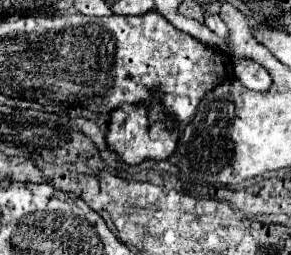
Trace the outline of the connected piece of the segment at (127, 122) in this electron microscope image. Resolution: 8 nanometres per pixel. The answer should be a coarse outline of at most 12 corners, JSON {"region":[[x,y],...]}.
{"region":[[145,103],[111,113],[107,143],[125,163],[167,159],[181,127],[149,123]]}

